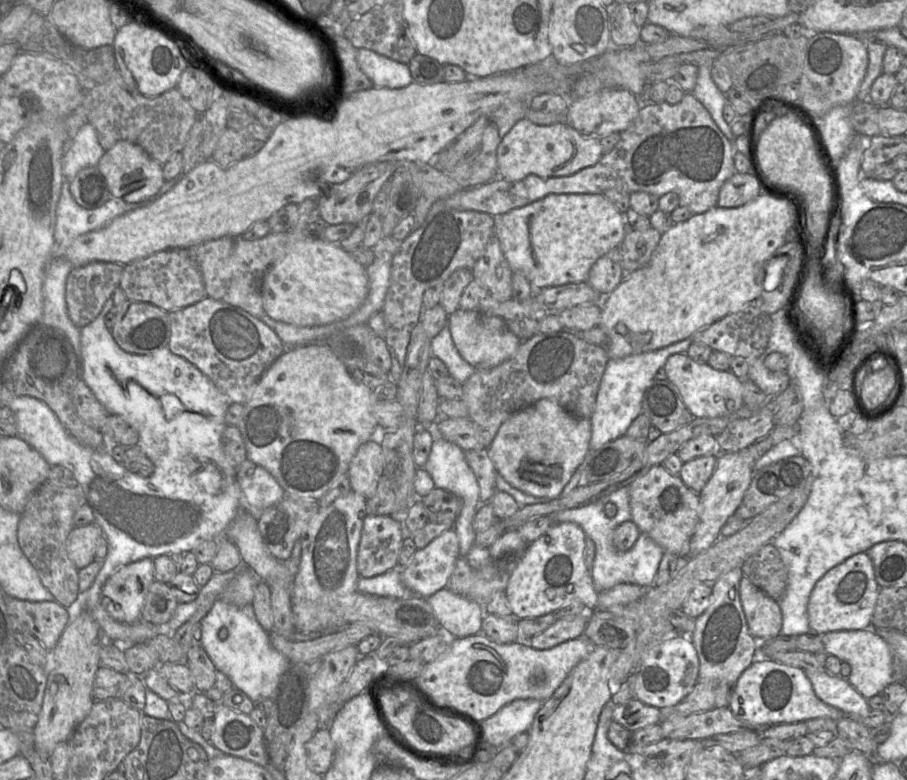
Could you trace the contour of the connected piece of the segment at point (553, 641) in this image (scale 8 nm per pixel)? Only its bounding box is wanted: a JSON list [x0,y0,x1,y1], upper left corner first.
[528,610,594,650]

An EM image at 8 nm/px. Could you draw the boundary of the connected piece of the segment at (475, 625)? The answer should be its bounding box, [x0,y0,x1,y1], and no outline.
[426,587,485,638]

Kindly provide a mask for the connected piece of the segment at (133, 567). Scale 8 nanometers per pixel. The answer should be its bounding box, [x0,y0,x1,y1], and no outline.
[102,558,154,624]

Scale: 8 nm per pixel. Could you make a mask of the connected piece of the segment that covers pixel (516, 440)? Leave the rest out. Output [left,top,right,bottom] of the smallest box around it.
[488,399,592,499]

